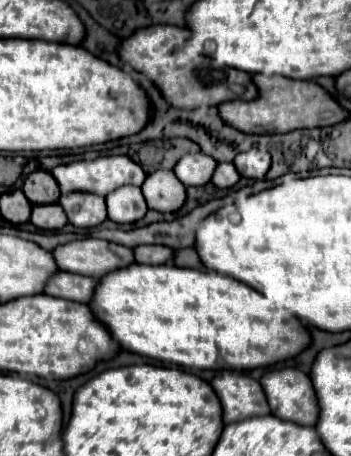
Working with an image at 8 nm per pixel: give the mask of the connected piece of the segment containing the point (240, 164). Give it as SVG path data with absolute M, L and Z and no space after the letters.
M256 148L248 150L234 158L234 166L238 168L240 176L252 178L252 180L262 180L266 176L266 172L270 170L270 154L260 152Z

